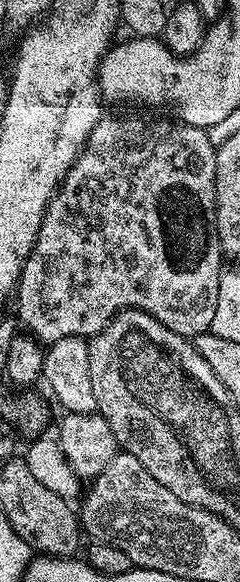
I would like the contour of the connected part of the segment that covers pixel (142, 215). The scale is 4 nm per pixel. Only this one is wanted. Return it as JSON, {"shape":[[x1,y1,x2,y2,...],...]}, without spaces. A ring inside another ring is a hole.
{"shape":[[104,117,97,127,90,132,82,153,71,165,70,171,56,190,47,205,46,215,42,219,35,246,27,257,17,282,17,298,19,297,19,317,17,321,28,334,40,343,52,343,59,339,77,336,84,339,96,337,103,328,123,309,140,309,153,315,169,331,177,331,177,335,194,339,201,333,208,332,213,323,213,313,217,306,218,283,221,272,219,257,221,250,215,222,215,155,216,142,210,132,201,127,182,124,174,119,151,121,142,127,139,123,125,121,117,124,110,117]]}

